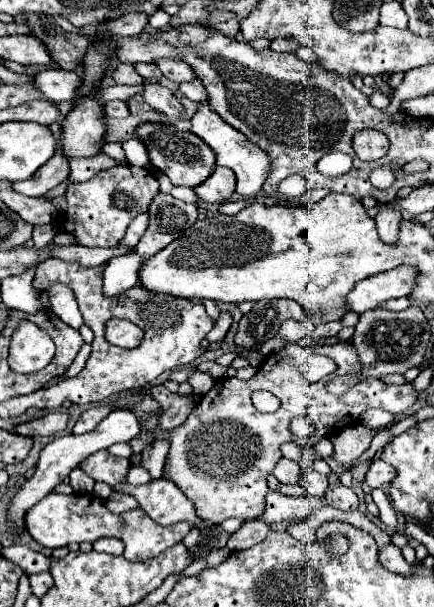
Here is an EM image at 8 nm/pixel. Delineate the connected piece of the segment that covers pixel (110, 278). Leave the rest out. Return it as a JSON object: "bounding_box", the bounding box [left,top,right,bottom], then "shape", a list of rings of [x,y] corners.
{"bounding_box":[103,252,141,298],"shape":[[[133,252],[127,256],[117,256],[109,262],[103,274],[103,294],[115,298],[137,284],[137,270],[141,268],[141,258]]]}

